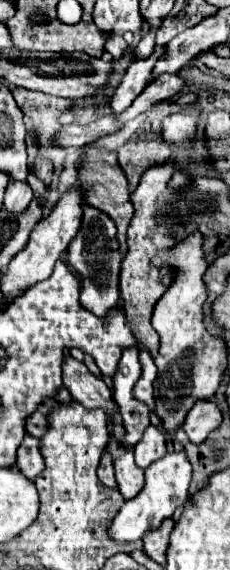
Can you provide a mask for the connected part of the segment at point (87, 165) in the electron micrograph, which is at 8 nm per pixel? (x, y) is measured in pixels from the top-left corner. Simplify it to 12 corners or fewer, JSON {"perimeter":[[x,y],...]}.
{"perimeter":[[89,150],[79,182],[87,202],[117,224],[127,254],[133,216],[127,174],[115,152]]}

